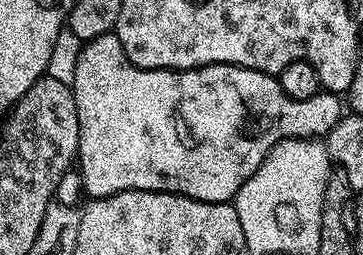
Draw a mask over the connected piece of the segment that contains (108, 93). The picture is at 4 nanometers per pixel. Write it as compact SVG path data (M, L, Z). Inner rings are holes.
M114 32L101 35L97 41L86 42L82 46L79 58L75 61L75 78L70 78L69 84L75 90L75 102L77 103L77 119L79 120L79 155L77 158L77 170L83 180L83 189L88 198L112 197L121 191L157 191L158 193L176 193L185 195L189 199L208 201L209 203L230 202L237 195L237 191L261 167L265 155L277 143L281 143L286 137L318 137L326 138L327 133L345 115L345 105L341 102L340 94L321 91L313 95L313 99L289 99L285 91L281 91L281 83L278 76L261 71L253 71L236 65L203 65L199 69L142 69L132 65L131 61L124 57L121 43L115 40Z

